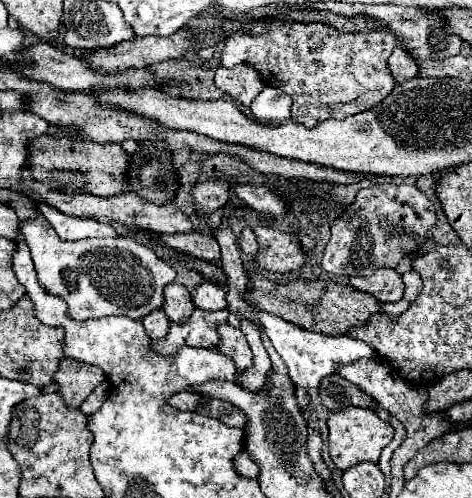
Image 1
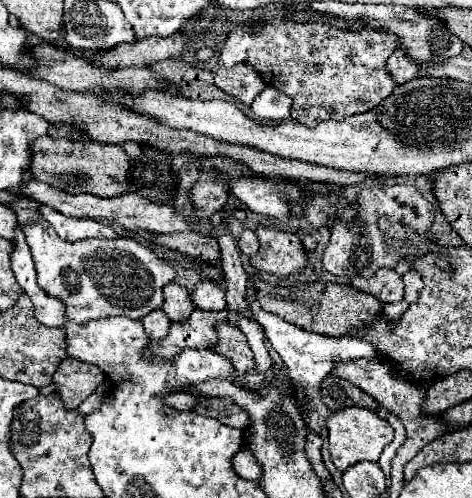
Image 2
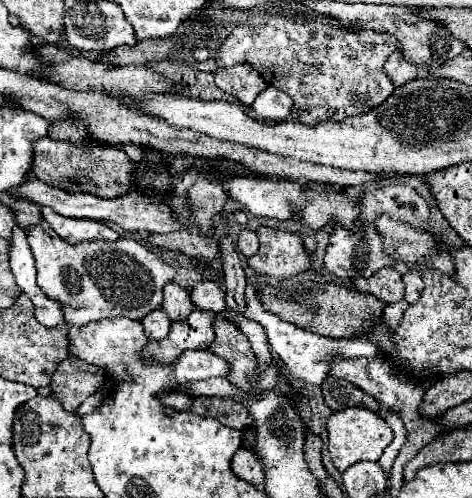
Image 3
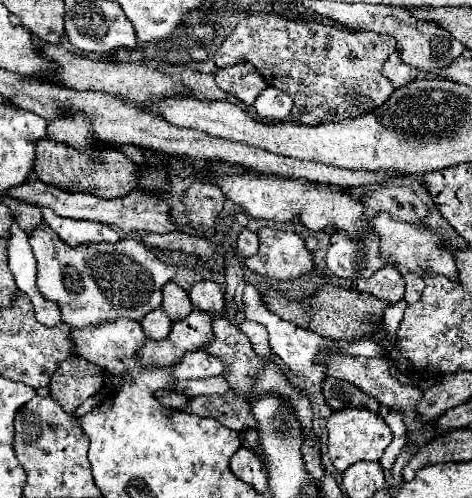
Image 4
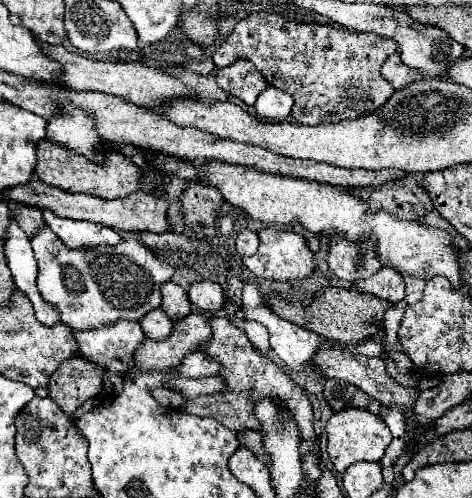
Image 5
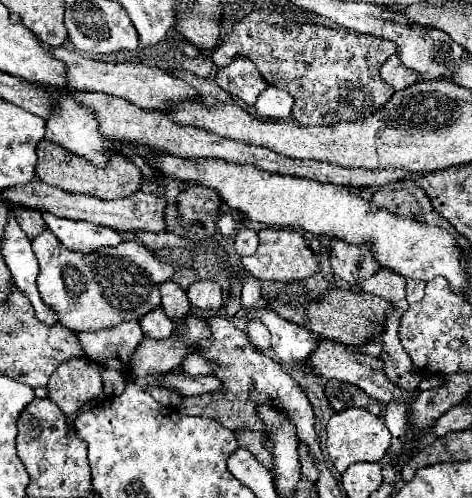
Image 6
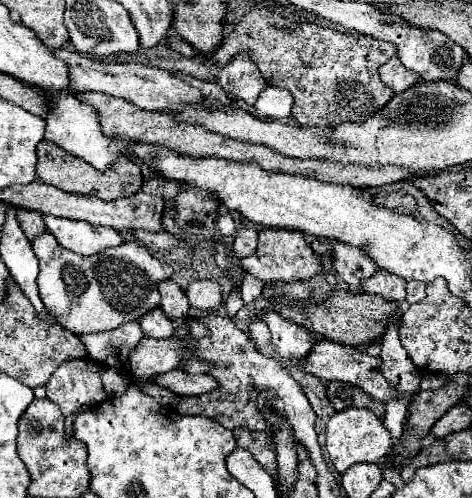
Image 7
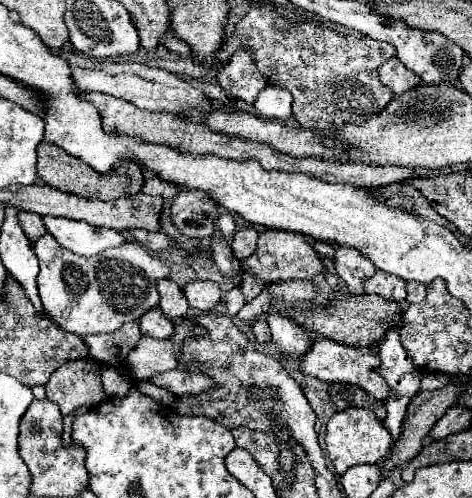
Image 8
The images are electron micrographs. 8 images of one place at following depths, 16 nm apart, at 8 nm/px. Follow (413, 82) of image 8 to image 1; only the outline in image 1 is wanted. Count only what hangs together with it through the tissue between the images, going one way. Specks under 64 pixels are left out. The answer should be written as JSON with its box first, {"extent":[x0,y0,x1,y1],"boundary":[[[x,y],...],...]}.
{"extent":[388,46,418,82],"boundary":[[[402,46],[394,48],[394,52],[392,52],[390,60],[388,60],[388,66],[390,66],[396,82],[410,80],[410,78],[414,78],[418,74],[418,66],[416,66],[414,58]]]}

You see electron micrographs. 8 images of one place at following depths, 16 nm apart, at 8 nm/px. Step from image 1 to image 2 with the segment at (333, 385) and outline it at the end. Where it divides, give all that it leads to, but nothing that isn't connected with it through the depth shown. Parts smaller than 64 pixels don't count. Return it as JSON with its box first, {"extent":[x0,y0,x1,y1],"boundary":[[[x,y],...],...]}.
{"extent":[320,374,378,410],"boundary":[[[332,374],[322,380],[320,396],[322,396],[322,402],[330,410],[342,410],[348,406],[360,406],[360,408],[370,408],[370,410],[378,408],[378,402],[372,396],[362,392],[352,382],[338,378],[338,376],[332,376]]]}

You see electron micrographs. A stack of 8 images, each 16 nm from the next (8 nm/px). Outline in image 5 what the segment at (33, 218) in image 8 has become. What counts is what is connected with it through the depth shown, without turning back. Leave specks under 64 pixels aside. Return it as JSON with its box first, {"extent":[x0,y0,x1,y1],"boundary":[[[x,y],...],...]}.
{"extent":[2,198,44,236],"boundary":[[[2,198],[2,200],[4,200],[4,204],[8,204],[8,208],[10,208],[14,220],[20,224],[20,228],[22,228],[28,236],[32,236],[32,234],[44,224],[44,220],[42,220],[42,210],[40,210],[40,208],[32,208],[32,206],[28,206],[28,204],[20,204],[20,202],[14,202],[14,200],[10,200],[10,198]]]}

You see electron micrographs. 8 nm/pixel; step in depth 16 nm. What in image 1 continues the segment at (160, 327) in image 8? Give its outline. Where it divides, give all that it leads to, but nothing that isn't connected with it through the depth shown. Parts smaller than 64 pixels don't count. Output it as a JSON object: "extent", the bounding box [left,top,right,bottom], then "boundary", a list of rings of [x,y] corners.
{"extent":[144,310,170,340],"boundary":[[[154,310],[150,312],[144,320],[144,328],[148,332],[148,336],[152,340],[158,340],[158,338],[164,338],[168,334],[168,328],[170,328],[170,320],[168,316],[164,314],[164,310]]]}

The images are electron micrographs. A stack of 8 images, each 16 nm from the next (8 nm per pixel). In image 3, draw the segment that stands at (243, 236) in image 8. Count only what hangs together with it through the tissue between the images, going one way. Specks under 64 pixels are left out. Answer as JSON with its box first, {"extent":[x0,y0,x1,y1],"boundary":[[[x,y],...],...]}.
{"extent":[238,228,258,256],"boundary":[[[248,228],[242,230],[242,234],[238,238],[238,250],[244,256],[252,256],[252,254],[258,252],[258,238],[256,238],[256,234],[252,230],[248,230]]]}

